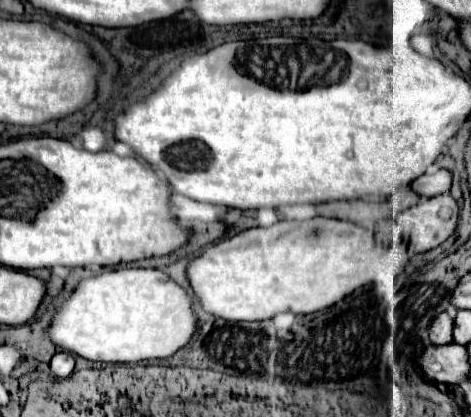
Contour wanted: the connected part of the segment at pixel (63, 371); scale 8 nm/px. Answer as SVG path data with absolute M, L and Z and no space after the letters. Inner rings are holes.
M55 353L53 355L53 359L51 359L51 371L53 371L53 375L55 377L59 377L59 379L65 379L65 377L69 377L71 375L71 371L73 371L73 367L75 367L75 357L71 355L71 353Z

